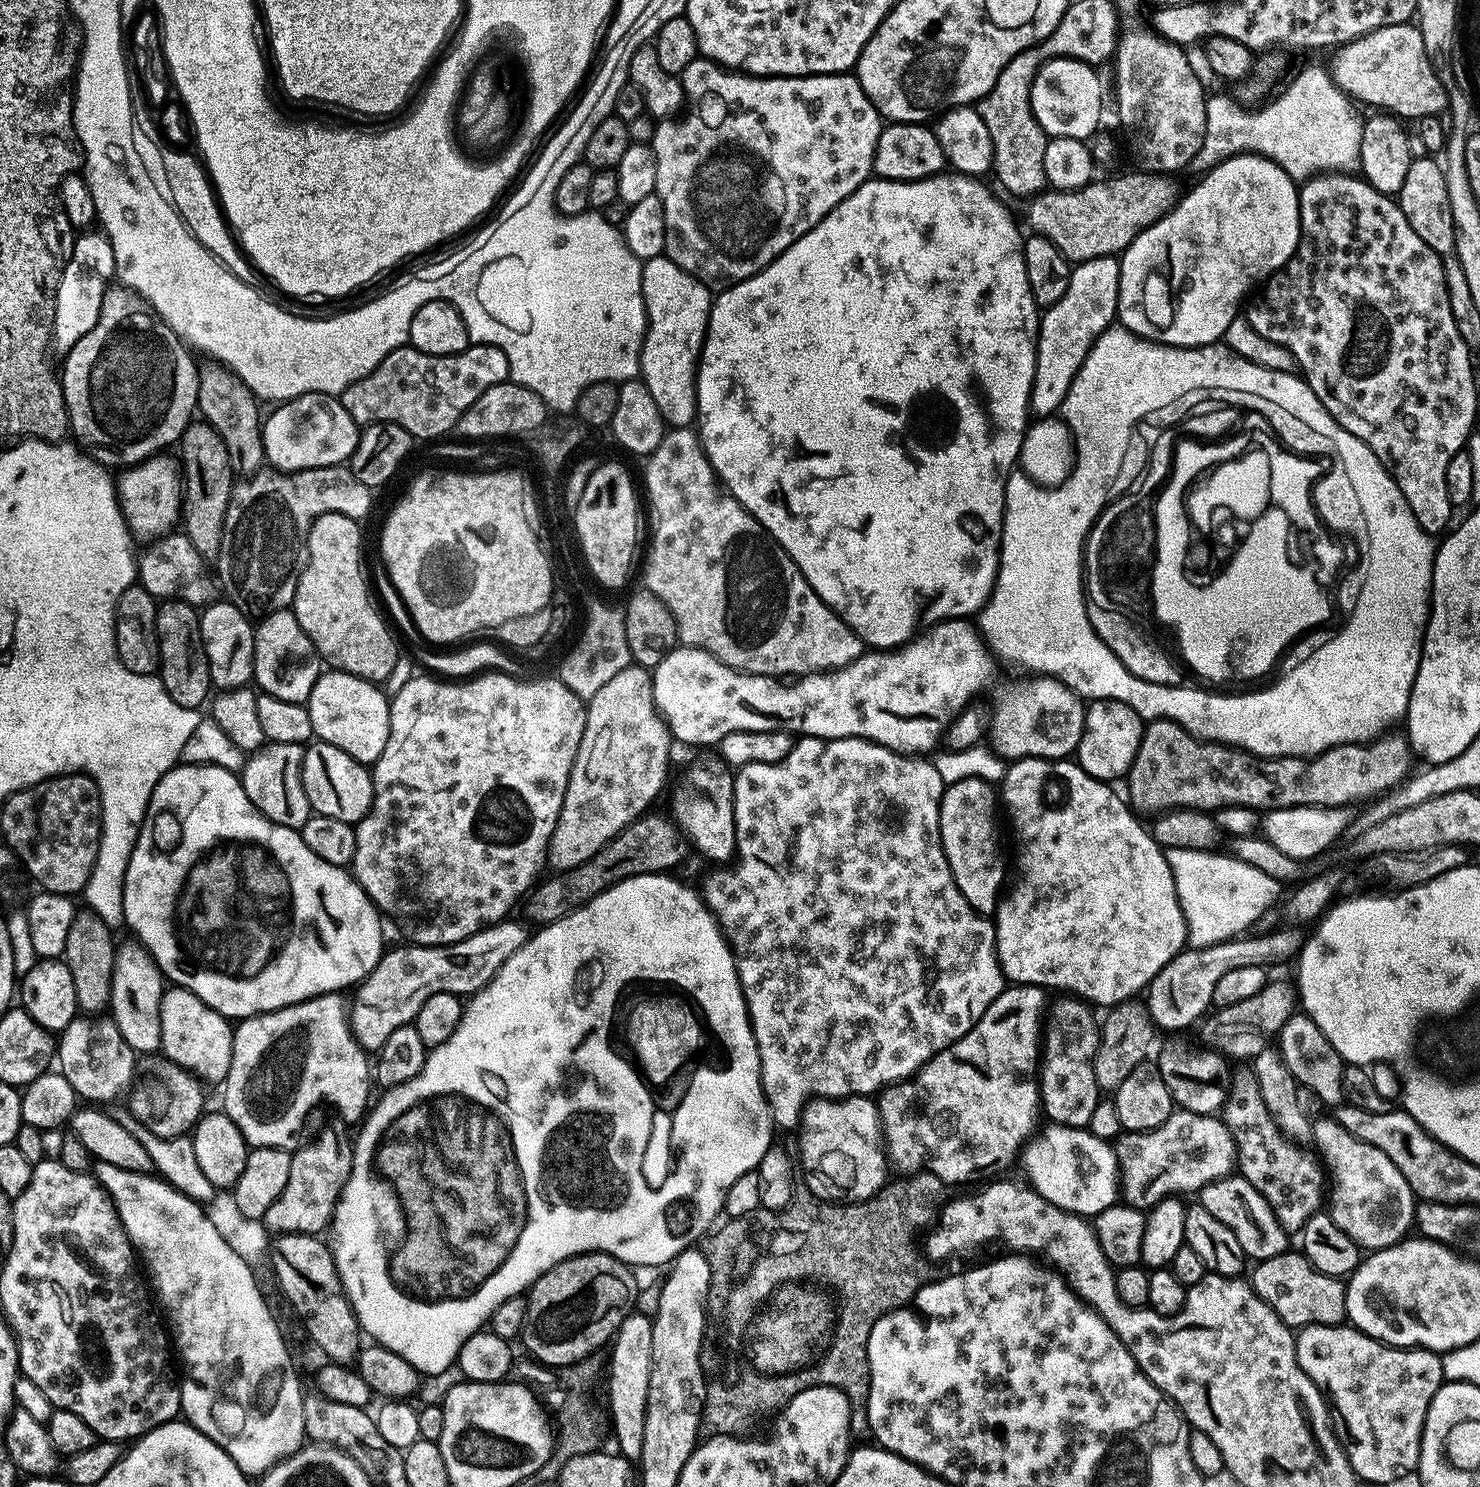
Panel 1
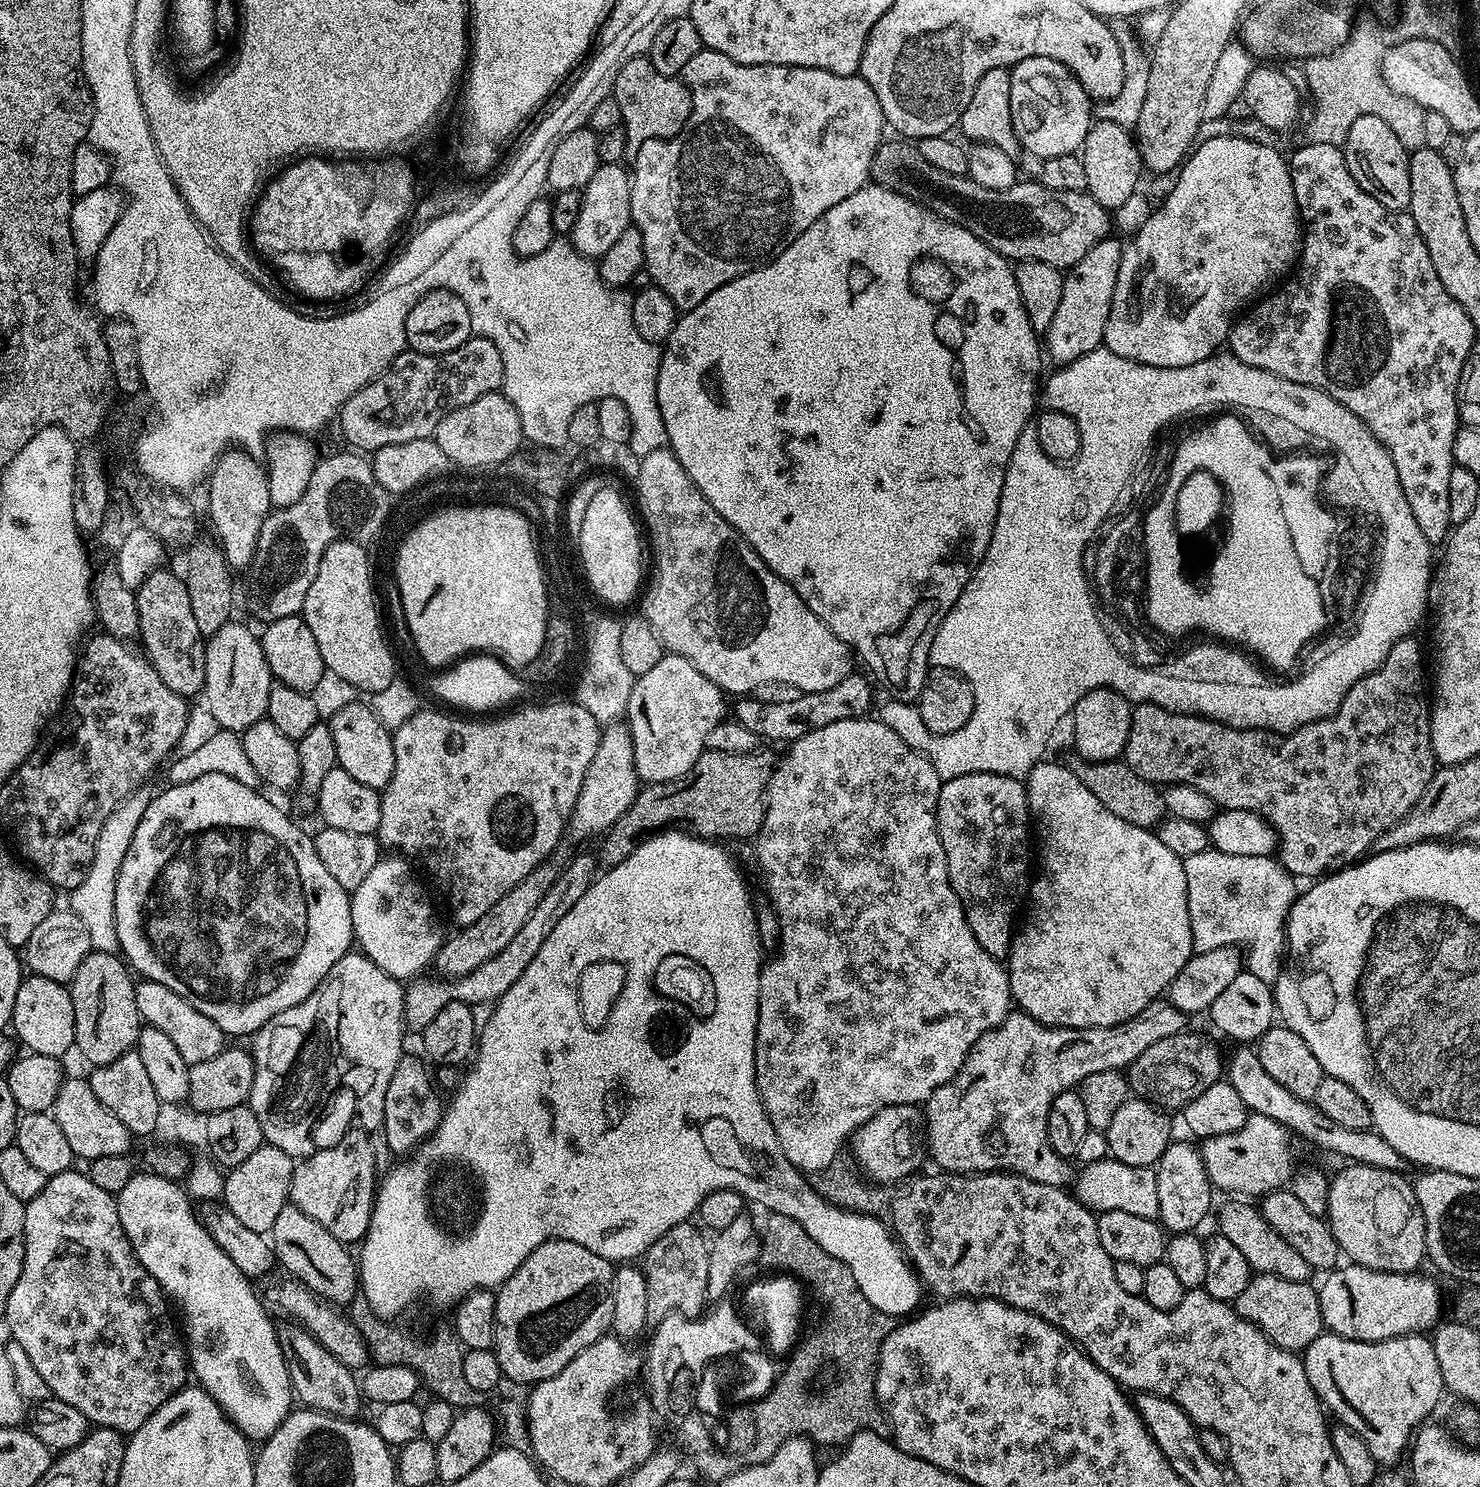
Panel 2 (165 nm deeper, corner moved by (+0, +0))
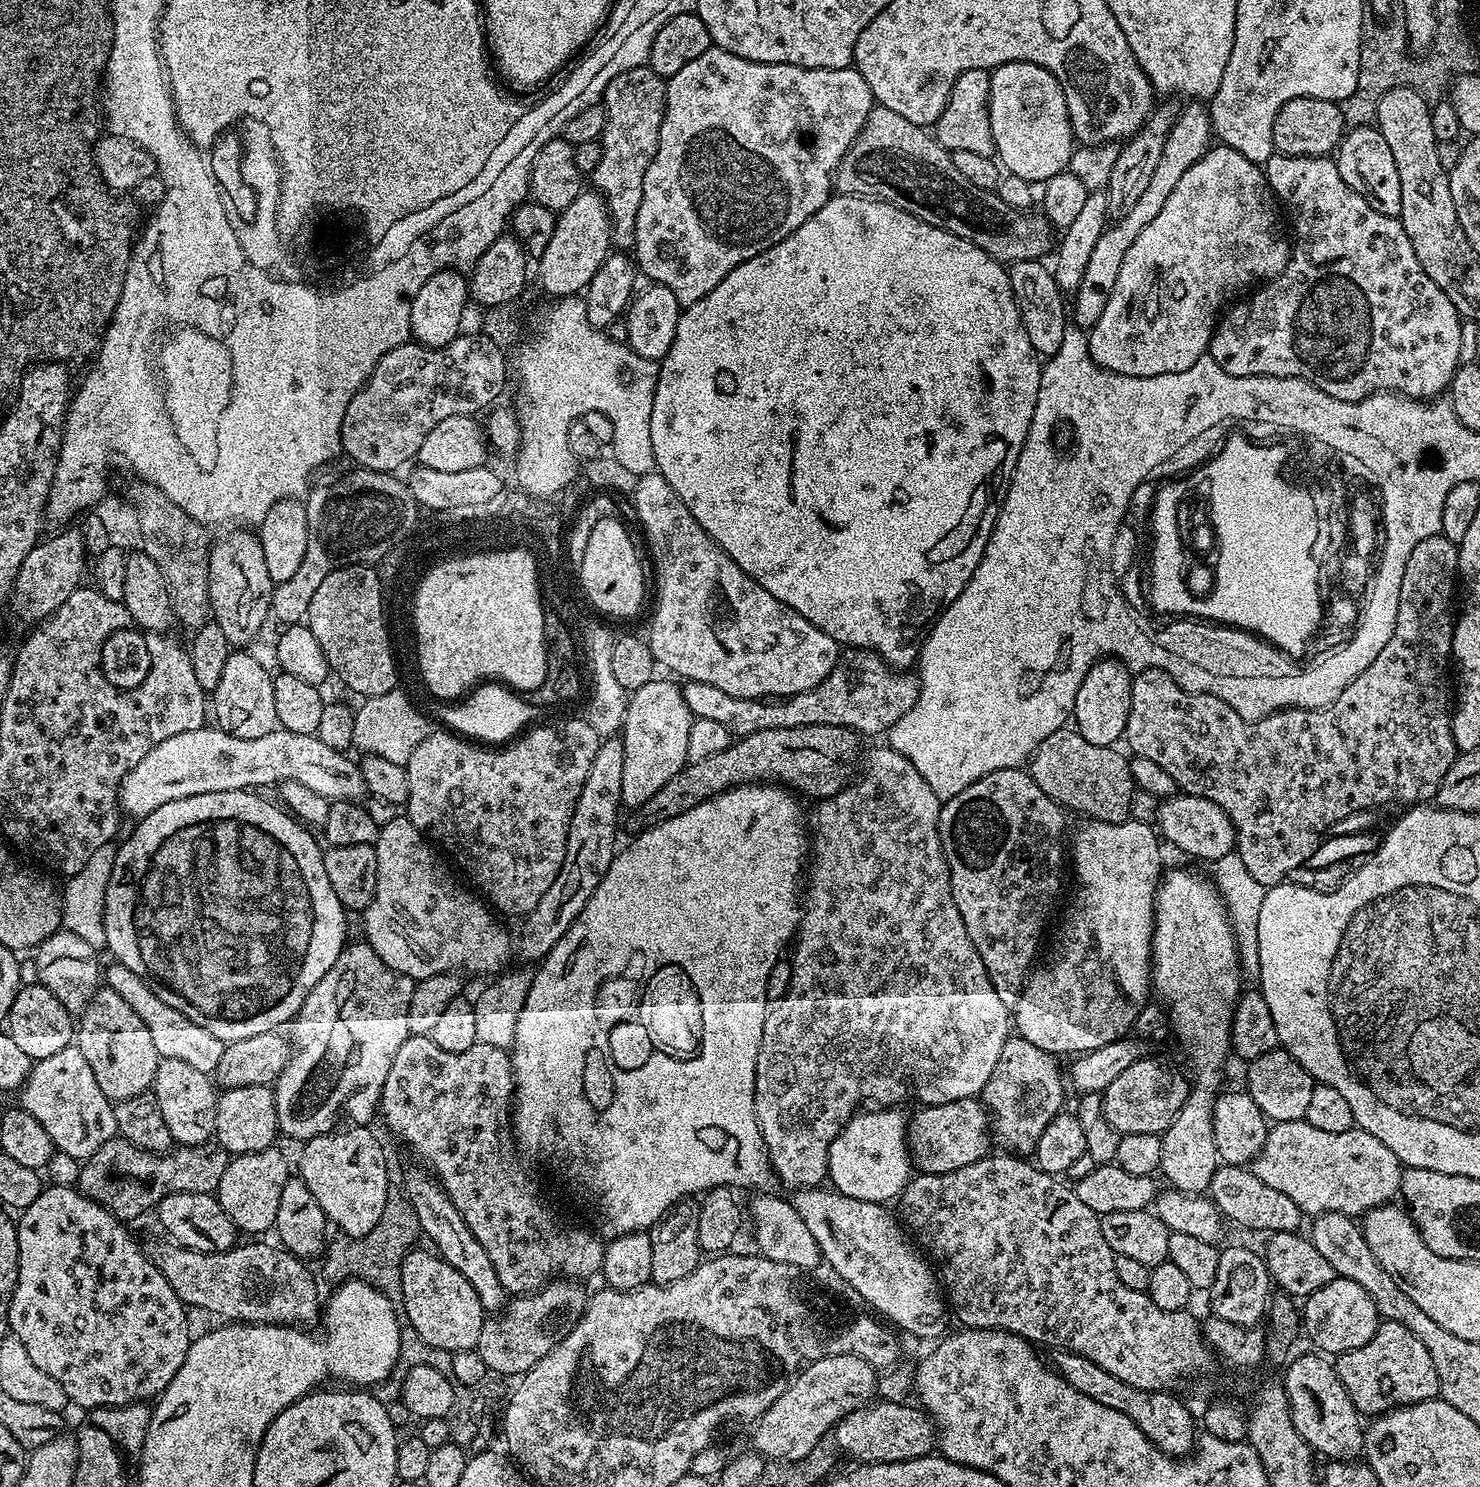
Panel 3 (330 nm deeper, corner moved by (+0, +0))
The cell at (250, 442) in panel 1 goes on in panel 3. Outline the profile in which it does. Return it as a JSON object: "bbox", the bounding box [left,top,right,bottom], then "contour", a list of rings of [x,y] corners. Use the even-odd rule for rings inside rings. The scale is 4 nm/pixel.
{"bbox":[208,530,273,646],"contour":[[[228,530],[210,550],[210,598],[208,606],[211,619],[222,626],[229,645],[248,646],[248,643],[270,620],[273,582],[266,571],[266,557],[262,554],[259,535],[252,530]]]}

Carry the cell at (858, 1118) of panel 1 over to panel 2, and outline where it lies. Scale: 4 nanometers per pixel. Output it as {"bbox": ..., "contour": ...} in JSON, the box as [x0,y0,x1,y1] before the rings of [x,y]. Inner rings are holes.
{"bbox":[850,1104,926,1186],"contour":[[[899,1104],[878,1110],[878,1114],[874,1114],[874,1118],[867,1120],[850,1138],[851,1148],[852,1156],[856,1159],[855,1167],[860,1167],[865,1172],[863,1175],[877,1185],[889,1186],[895,1180],[903,1181],[919,1173],[924,1156],[926,1160],[926,1148],[922,1143],[921,1109],[915,1104]]]}

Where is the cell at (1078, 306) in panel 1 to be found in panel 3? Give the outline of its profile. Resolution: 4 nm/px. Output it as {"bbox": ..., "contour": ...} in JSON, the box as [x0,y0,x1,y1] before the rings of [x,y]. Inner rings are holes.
{"bbox":[1070,102,1213,330],"contour":[[[1200,102],[1185,104],[1188,105],[1179,109],[1174,126],[1166,138],[1166,146],[1162,146],[1162,158],[1146,190],[1138,197],[1138,203],[1130,210],[1130,214],[1107,225],[1091,251],[1090,262],[1083,271],[1081,285],[1074,293],[1076,301],[1073,304],[1071,301],[1070,304],[1075,327],[1081,330],[1091,330],[1098,318],[1102,318],[1102,310],[1106,310],[1106,302],[1110,302],[1110,290],[1114,290],[1114,282],[1118,282],[1118,269],[1122,267],[1122,258],[1126,258],[1126,250],[1130,250],[1134,238],[1138,238],[1138,234],[1142,234],[1142,230],[1146,230],[1146,226],[1150,226],[1150,222],[1162,211],[1166,198],[1170,198],[1170,193],[1174,186],[1178,186],[1182,174],[1186,174],[1186,170],[1190,170],[1190,166],[1194,166],[1194,162],[1198,162],[1198,158],[1202,158],[1213,147],[1212,119],[1207,107]]]}

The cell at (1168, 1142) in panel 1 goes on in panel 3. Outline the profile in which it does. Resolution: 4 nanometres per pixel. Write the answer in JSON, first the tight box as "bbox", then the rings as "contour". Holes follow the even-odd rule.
{"bbox":[1250,1120,1404,1218],"contour":[[[1304,1120],[1282,1122],[1281,1124],[1273,1123],[1269,1127],[1268,1137],[1259,1156],[1250,1165],[1250,1170],[1258,1178],[1262,1178],[1262,1182],[1266,1182],[1266,1186],[1271,1186],[1273,1190],[1282,1190],[1282,1194],[1286,1194],[1286,1198],[1290,1198],[1294,1202],[1294,1206],[1298,1206],[1301,1213],[1307,1214],[1309,1217],[1321,1216],[1323,1212],[1341,1212],[1353,1218],[1363,1217],[1364,1213],[1371,1210],[1371,1208],[1393,1203],[1400,1196],[1400,1179],[1404,1173],[1404,1168],[1399,1158],[1394,1154],[1394,1150],[1382,1146],[1382,1142],[1378,1142],[1378,1138],[1374,1138],[1374,1134],[1363,1132],[1361,1128],[1355,1126],[1342,1134],[1329,1134],[1326,1130],[1317,1130],[1315,1126],[1310,1126]]]}

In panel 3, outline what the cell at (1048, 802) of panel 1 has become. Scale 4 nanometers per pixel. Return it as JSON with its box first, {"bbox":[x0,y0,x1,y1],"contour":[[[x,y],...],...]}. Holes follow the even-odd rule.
{"bbox":[1014,818,1162,1054],"contour":[[[1131,818],[1121,824],[1093,819],[1084,823],[1088,824],[1082,825],[1077,830],[1076,837],[1073,840],[1071,837],[1070,840],[1070,868],[1076,871],[1076,880],[1080,883],[1080,889],[1073,894],[1072,901],[1069,902],[1068,909],[1064,912],[1064,921],[1061,922],[1060,929],[1057,930],[1056,937],[1052,940],[1052,953],[1049,954],[1048,961],[1040,969],[1037,967],[1027,977],[1014,1006],[1014,1028],[1022,1039],[1026,1042],[1034,1042],[1034,1046],[1038,1046],[1038,1050],[1057,1054],[1063,1054],[1063,1052],[1088,1053],[1098,1050],[1099,1047],[1106,1046],[1107,1043],[1114,1042],[1116,1039],[1127,1037],[1133,1031],[1133,1024],[1140,1012],[1149,1003],[1148,992],[1150,996],[1152,983],[1152,926],[1153,918],[1156,916],[1156,888],[1160,884],[1162,875],[1162,867],[1160,868],[1161,837],[1152,824],[1144,824],[1141,820]]]}

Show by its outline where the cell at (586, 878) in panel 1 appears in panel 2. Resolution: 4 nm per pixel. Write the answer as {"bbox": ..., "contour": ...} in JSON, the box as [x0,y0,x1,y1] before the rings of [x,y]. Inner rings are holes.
{"bbox":[603,750,777,865],"contour":[[[705,750],[685,776],[641,787],[636,793],[636,801],[603,837],[605,865],[630,858],[641,840],[672,825],[683,826],[691,835],[701,838],[737,836],[744,840],[747,836],[748,839],[755,837],[764,821],[768,783],[777,763],[775,755],[772,757],[763,750],[750,754]]]}

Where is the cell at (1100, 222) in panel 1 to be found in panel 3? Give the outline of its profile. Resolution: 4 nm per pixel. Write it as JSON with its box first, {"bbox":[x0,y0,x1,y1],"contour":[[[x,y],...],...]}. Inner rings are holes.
{"bbox":[834,107,1054,266],"contour":[[[872,107],[858,138],[838,162],[834,188],[842,196],[870,196],[874,200],[893,204],[895,208],[906,210],[906,214],[914,214],[914,218],[930,226],[945,228],[950,234],[958,234],[958,238],[978,246],[1005,266],[1023,260],[1040,260],[1054,248],[1054,229],[1047,216],[1035,216],[1035,211],[1011,208],[1006,202],[1002,202],[995,191],[987,192],[971,184],[959,172],[958,166],[954,166],[952,153],[936,141],[935,135],[927,127],[906,122],[906,118],[902,118],[902,114],[894,114],[894,110]]]}

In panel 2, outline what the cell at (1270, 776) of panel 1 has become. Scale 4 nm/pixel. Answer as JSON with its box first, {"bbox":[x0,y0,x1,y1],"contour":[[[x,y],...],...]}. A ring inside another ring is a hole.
{"bbox":[1122,634,1438,878],"contour":[[[1409,634],[1403,640],[1399,640],[1390,650],[1390,654],[1386,654],[1386,658],[1382,662],[1382,666],[1378,666],[1378,670],[1374,670],[1366,678],[1354,682],[1354,686],[1350,686],[1342,706],[1338,706],[1335,714],[1326,717],[1325,720],[1310,722],[1292,732],[1281,734],[1263,732],[1260,728],[1232,728],[1217,720],[1207,720],[1204,716],[1187,716],[1184,712],[1171,712],[1157,704],[1137,704],[1132,709],[1130,738],[1124,747],[1122,759],[1125,764],[1130,766],[1130,770],[1134,770],[1134,774],[1146,778],[1151,784],[1194,786],[1198,790],[1202,790],[1202,794],[1206,794],[1206,798],[1214,801],[1217,809],[1233,808],[1258,814],[1276,831],[1278,861],[1289,875],[1293,878],[1300,878],[1300,876],[1323,877],[1329,870],[1339,870],[1359,861],[1371,849],[1372,843],[1386,830],[1390,830],[1390,826],[1397,824],[1416,805],[1418,798],[1422,798],[1426,786],[1430,786],[1430,778],[1438,767],[1438,761],[1430,742],[1432,713],[1430,711],[1430,688],[1427,683],[1424,685],[1424,652],[1414,637],[1415,635]]]}

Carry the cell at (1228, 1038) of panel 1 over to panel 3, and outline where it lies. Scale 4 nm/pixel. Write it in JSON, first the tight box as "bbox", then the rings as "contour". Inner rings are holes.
{"bbox":[1103,1060,1190,1136],"contour":[[[1132,1060],[1132,1065],[1122,1071],[1110,1086],[1103,1090],[1104,1098],[1104,1117],[1110,1126],[1121,1136],[1130,1134],[1154,1134],[1160,1136],[1174,1122],[1174,1118],[1182,1110],[1182,1106],[1188,1097],[1190,1080],[1187,1075],[1184,1076],[1176,1068],[1171,1068],[1168,1064],[1163,1064],[1160,1060]]]}

